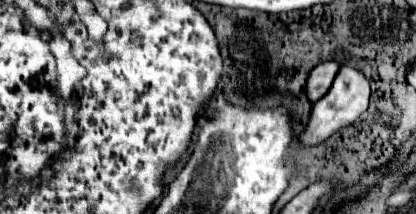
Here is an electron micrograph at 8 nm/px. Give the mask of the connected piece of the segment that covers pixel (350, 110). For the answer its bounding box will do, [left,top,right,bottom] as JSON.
[300,66,370,144]

